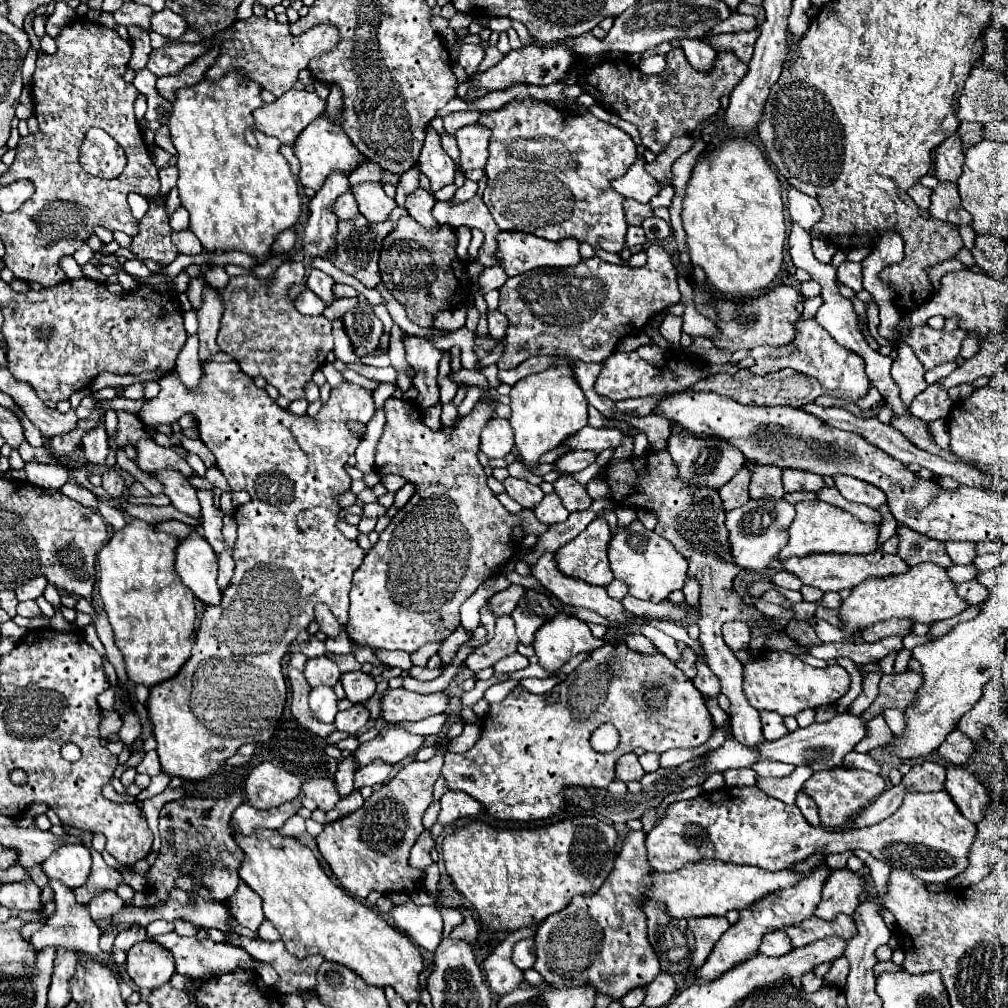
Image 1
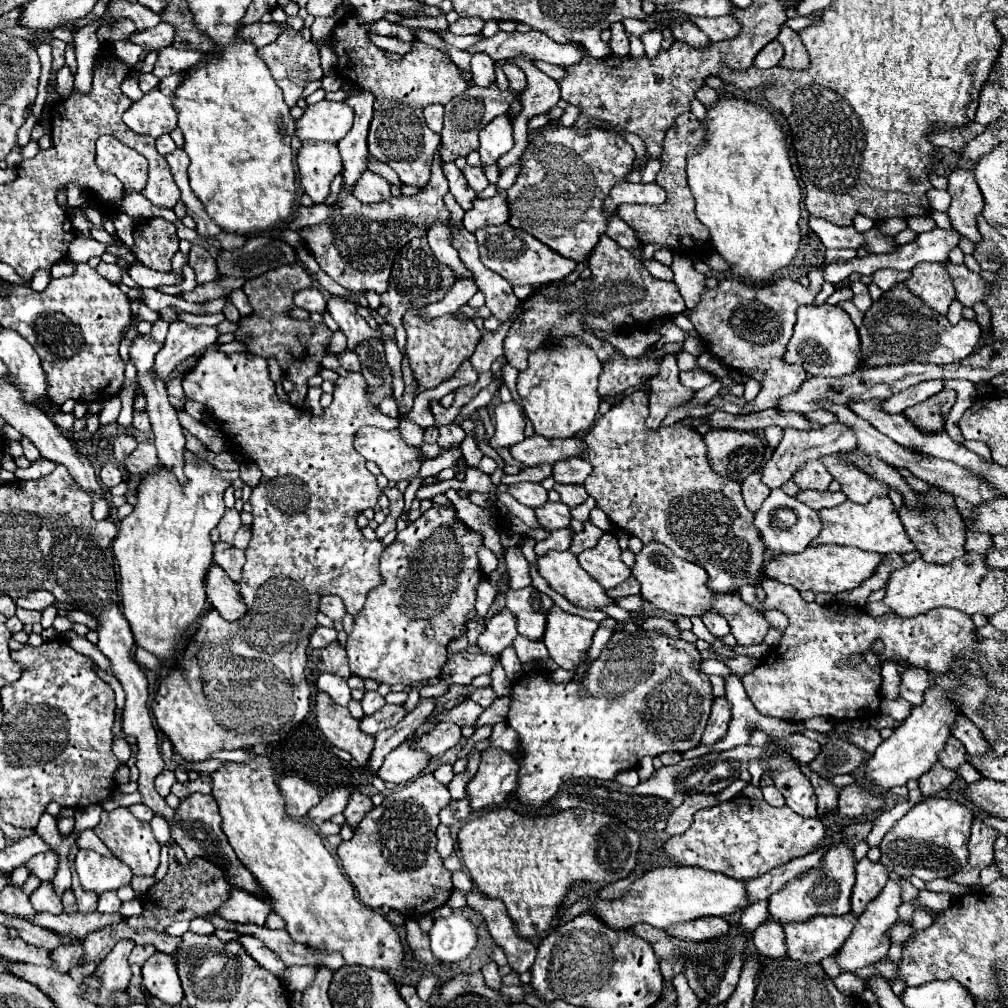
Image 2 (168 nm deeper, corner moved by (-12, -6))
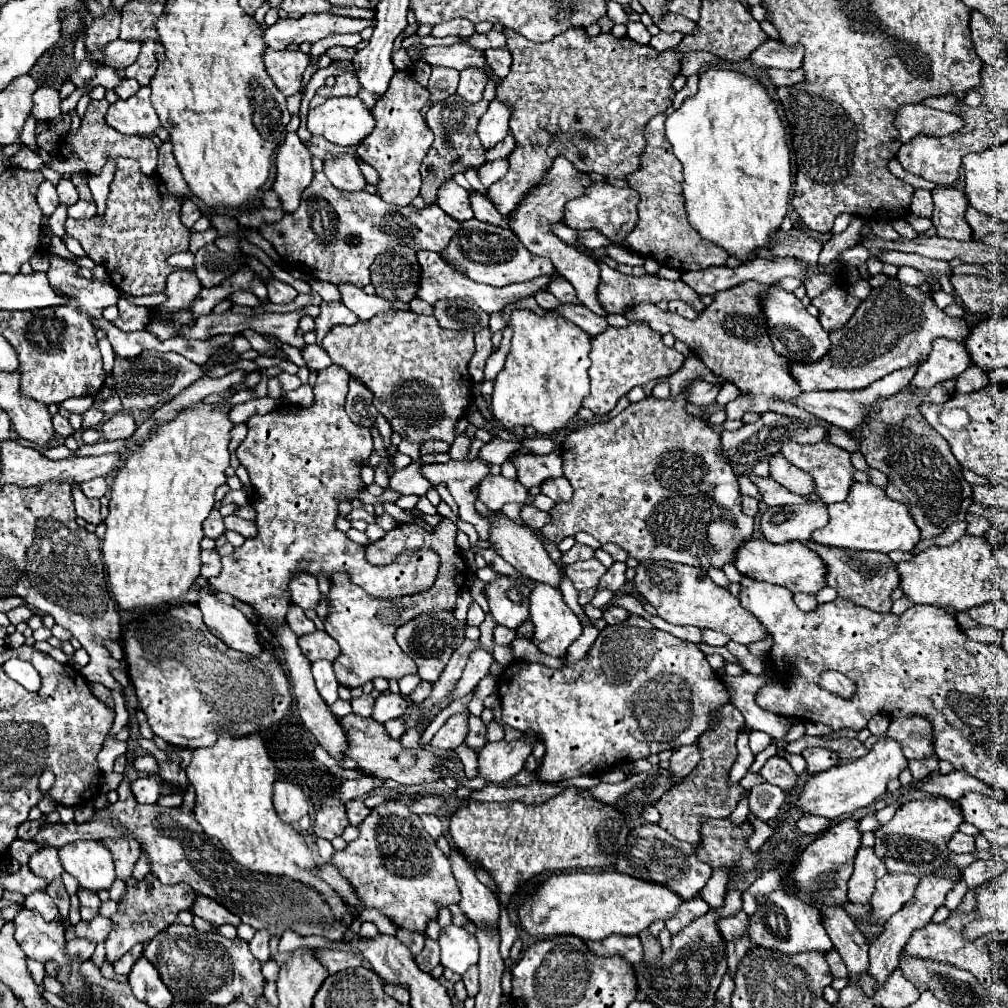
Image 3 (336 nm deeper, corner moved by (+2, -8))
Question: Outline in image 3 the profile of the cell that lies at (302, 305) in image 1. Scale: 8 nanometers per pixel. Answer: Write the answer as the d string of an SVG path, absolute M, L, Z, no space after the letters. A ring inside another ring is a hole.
M270 278L268 284L266 284L266 288L268 288L268 298L270 298L270 302L276 302L276 304L288 304L288 302L292 302L292 300L296 298L296 294L298 294L290 284L284 284L284 282L276 280L276 278Z

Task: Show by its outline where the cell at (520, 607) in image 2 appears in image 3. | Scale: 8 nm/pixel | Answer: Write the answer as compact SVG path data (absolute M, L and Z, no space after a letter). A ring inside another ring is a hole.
M500 576L486 584L484 588L490 612L498 624L506 628L518 628L528 618L528 594L530 588L508 576Z

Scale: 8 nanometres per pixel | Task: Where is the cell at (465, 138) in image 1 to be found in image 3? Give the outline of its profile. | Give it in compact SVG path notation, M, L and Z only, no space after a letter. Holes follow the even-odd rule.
M492 100L488 112L480 118L478 124L478 138L482 140L482 144L486 148L494 148L498 142L502 142L510 130L508 122L510 122L512 110L500 102L500 100Z

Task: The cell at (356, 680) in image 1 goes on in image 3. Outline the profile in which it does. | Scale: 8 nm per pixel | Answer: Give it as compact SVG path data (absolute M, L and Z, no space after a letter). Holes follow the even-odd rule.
M362 694L360 698L352 700L352 710L358 716L372 716L372 708L374 708L376 698L372 694Z

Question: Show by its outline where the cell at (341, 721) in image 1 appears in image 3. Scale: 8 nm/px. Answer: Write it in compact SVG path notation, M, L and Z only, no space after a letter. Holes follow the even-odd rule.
M386 692L382 696L378 696L376 704L374 704L374 720L384 724L386 720L392 720L392 718L398 718L402 716L402 712L406 710L406 700L404 696L398 692L398 694L392 694L392 692Z

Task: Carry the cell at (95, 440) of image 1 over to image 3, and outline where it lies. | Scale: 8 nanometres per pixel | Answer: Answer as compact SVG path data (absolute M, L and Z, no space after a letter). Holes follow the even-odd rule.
M94 478L92 482L84 482L80 484L80 490L88 496L88 498L102 498L106 494L106 480L104 478Z

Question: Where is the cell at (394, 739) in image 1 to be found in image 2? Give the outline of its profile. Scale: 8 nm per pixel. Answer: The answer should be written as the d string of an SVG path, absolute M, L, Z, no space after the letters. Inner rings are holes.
M440 722L440 724L434 724L426 734L422 736L416 736L410 746L414 750L424 750L428 756L442 756L448 748L456 746L458 740L462 738L460 734L460 728L452 722Z

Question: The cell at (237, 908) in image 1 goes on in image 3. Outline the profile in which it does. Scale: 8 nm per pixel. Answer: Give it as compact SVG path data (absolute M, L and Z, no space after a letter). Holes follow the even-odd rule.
M196 896L190 912L194 916L200 916L200 918L204 918L208 922L214 922L214 924L234 924L234 926L240 924L236 914L232 914L222 904L214 902L212 898L206 898L206 896Z

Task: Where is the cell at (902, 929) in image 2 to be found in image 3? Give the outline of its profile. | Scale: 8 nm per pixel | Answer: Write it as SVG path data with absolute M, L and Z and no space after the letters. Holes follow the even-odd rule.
M942 874L924 876L922 882L920 882L918 888L916 888L914 898L912 898L910 902L906 902L902 910L898 910L894 916L890 916L890 920L886 922L884 932L882 932L882 934L872 942L872 946L870 946L870 964L868 964L868 972L870 972L870 976L876 980L874 990L878 990L880 986L884 986L884 982L888 980L888 976L898 968L900 950L906 946L906 942L908 942L908 938L912 936L914 930L926 926L926 924L932 920L936 908L944 904L944 896L946 896L946 892L948 892L952 886L954 886L954 882L950 882L948 878L942 878Z

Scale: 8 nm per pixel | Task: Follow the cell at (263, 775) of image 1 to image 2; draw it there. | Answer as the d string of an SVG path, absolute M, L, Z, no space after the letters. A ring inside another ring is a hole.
M286 776L278 786L286 800L286 814L292 818L306 816L306 812L320 802L316 788L298 776Z

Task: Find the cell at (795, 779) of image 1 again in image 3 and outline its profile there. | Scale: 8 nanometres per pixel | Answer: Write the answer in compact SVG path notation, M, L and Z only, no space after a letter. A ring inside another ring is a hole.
M758 784L750 790L750 812L760 818L762 822L768 822L776 818L780 806L784 804L786 794L778 786L772 784Z

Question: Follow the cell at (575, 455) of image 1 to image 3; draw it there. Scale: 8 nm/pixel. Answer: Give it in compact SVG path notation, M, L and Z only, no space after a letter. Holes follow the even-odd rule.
M560 452L550 454L510 454L508 460L514 464L518 472L518 480L526 486L540 486L546 478L558 478L562 476L562 458Z

